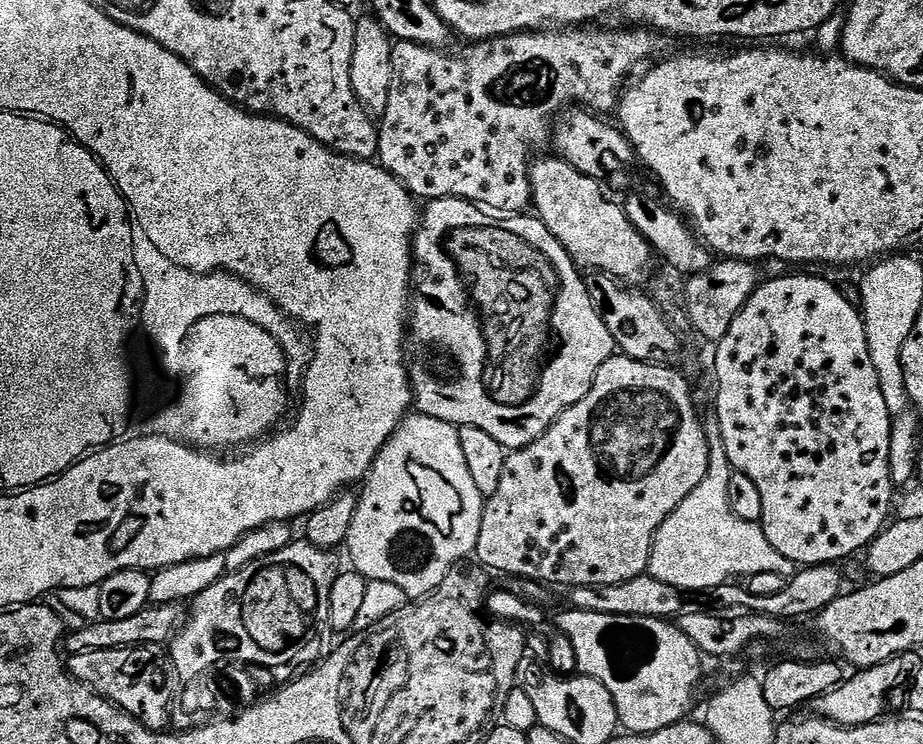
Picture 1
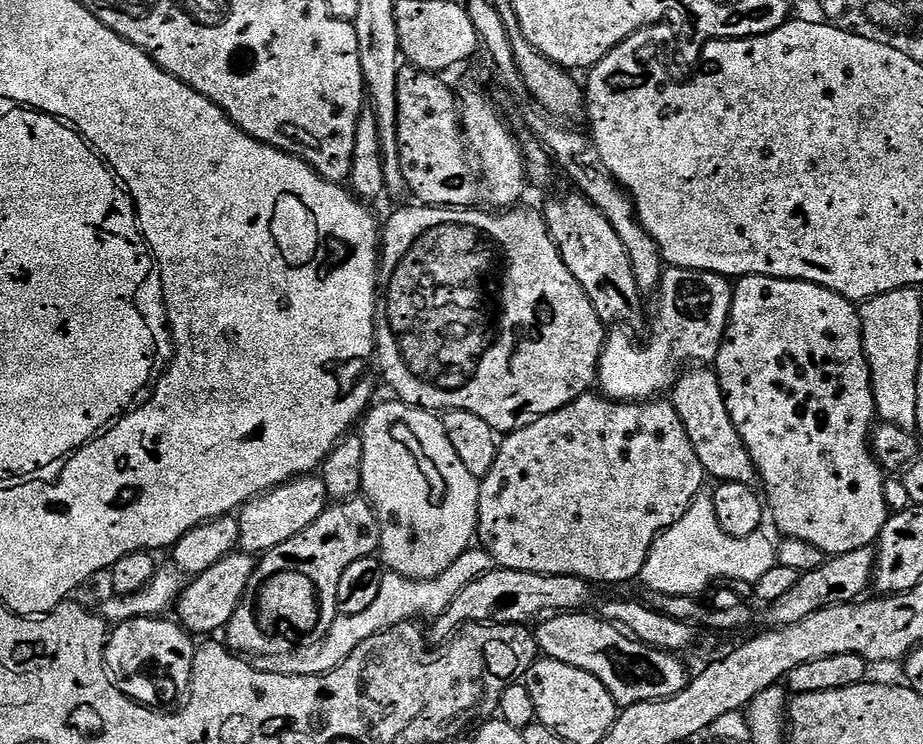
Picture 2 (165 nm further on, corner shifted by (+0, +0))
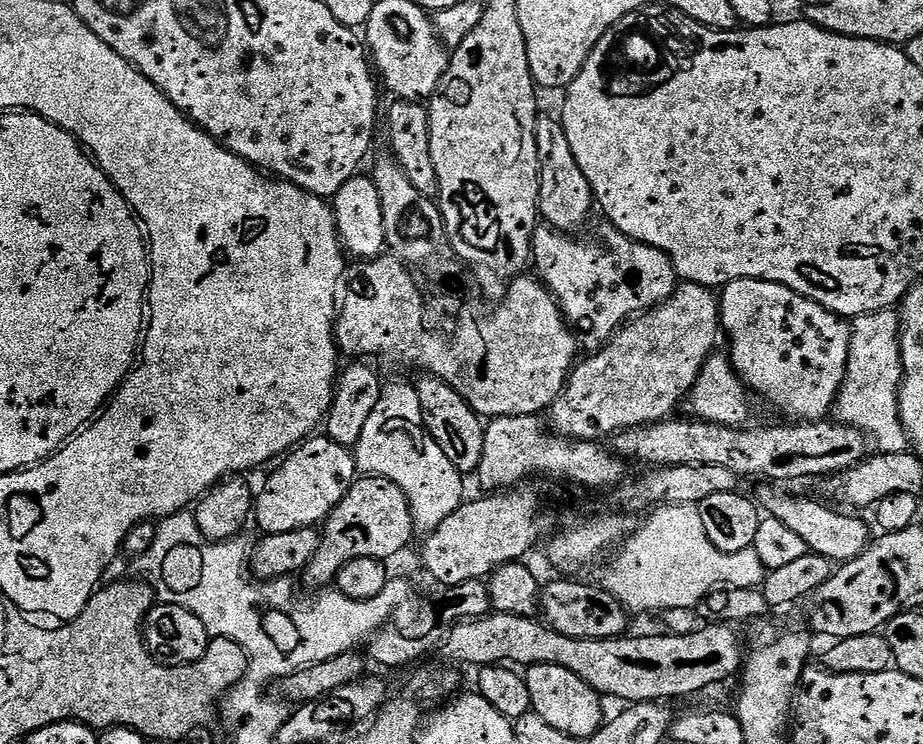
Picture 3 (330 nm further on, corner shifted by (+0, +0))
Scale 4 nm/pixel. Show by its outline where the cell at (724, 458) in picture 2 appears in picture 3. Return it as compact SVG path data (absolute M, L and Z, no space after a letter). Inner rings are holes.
M764 486L758 495L758 504L769 517L779 520L787 529L794 530L806 542L809 553L835 562L837 565L847 564L858 558L870 543L868 528L859 520L859 515L849 514L835 507L827 508L808 496L791 496L788 492L779 492L779 487ZM840 511L840 512L835 512ZM845 512L845 513L844 513ZM852 515L852 516L847 516Z

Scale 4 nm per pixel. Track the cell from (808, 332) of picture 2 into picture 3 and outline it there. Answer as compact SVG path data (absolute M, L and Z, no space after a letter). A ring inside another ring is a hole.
M731 280L728 284L724 285L719 293L718 303L720 306L720 323L723 335L725 337L728 335L728 340L732 343L732 352L730 351L732 369L740 375L740 381L743 382L745 389L751 390L753 393L756 391L762 399L769 400L784 415L781 417L787 418L792 422L815 422L822 420L835 409L836 395L840 393L840 388L844 385L844 375L846 374L848 355L850 354L852 330L847 319L835 316L833 312L826 310L818 302L814 302L786 286L775 284L774 282L766 282L765 280Z

